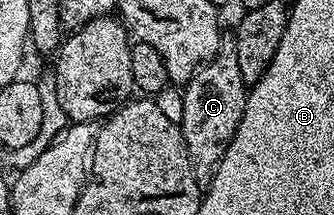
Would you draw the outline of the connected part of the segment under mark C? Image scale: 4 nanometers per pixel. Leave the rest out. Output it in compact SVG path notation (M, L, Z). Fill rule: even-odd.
M220 50L208 60L182 89L183 94L183 141L187 144L187 154L193 161L195 176L200 185L210 184L219 161L235 137L237 126L247 105L249 85L241 76L241 66L237 64L237 54L233 50Z

